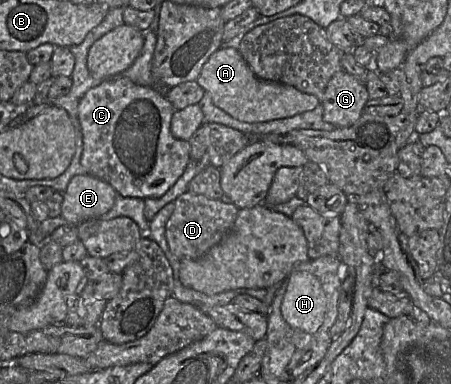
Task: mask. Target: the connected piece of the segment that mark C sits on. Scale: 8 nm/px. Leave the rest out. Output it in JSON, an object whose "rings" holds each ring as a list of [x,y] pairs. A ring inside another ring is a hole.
{"rings":[[[121,74],[104,80],[98,86],[87,91],[79,102],[78,120],[83,137],[81,165],[85,168],[87,174],[109,183],[123,197],[160,198],[181,177],[191,160],[189,141],[177,139],[171,133],[171,120],[175,111],[171,102],[152,87],[135,84]]]}

